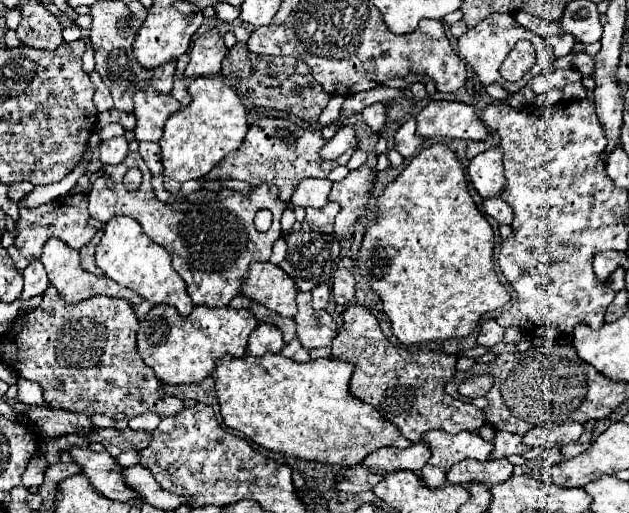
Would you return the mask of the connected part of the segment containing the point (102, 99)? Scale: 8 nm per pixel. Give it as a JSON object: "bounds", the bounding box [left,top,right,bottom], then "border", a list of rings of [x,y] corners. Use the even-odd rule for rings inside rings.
{"bounds":[90,70,113,111],"border":[[[93,70],[90,74],[90,79],[95,85],[96,92],[93,96],[93,102],[97,104],[98,111],[108,111],[113,108],[113,100],[108,87],[103,82],[97,71]]]}

